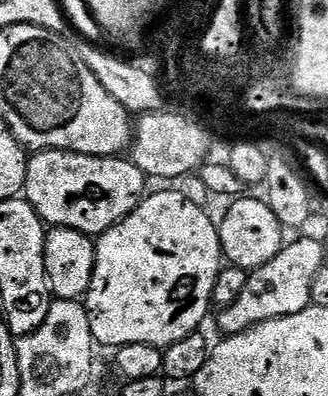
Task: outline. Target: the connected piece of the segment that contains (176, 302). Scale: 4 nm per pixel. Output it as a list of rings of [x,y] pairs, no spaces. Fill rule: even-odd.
[[[152,190],[150,194],[143,198],[141,205],[137,205],[137,209],[133,209],[133,213],[129,217],[125,217],[117,225],[110,227],[104,235],[98,236],[95,244],[93,281],[89,285],[85,296],[85,306],[89,313],[89,325],[93,329],[93,337],[100,348],[118,349],[125,345],[153,345],[166,349],[177,341],[181,341],[181,337],[196,334],[202,328],[199,326],[202,325],[207,310],[212,310],[213,285],[217,285],[219,272],[225,266],[216,220],[214,218],[211,220],[189,196],[182,195],[179,191],[154,191]]]

